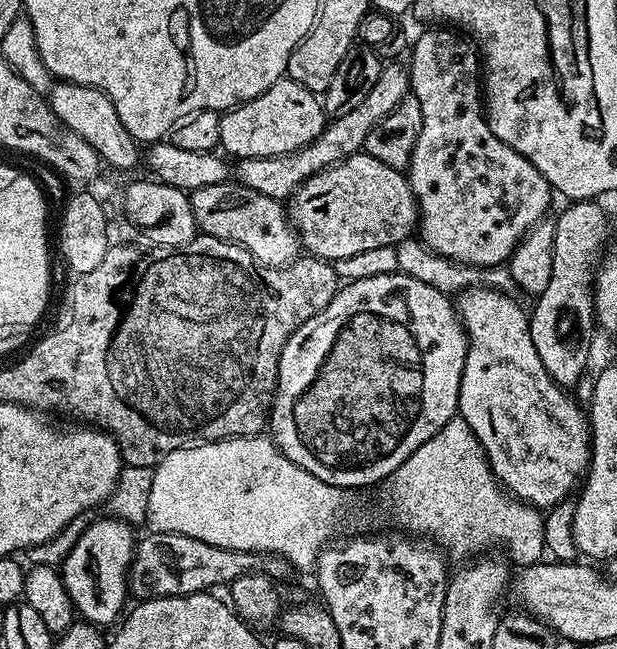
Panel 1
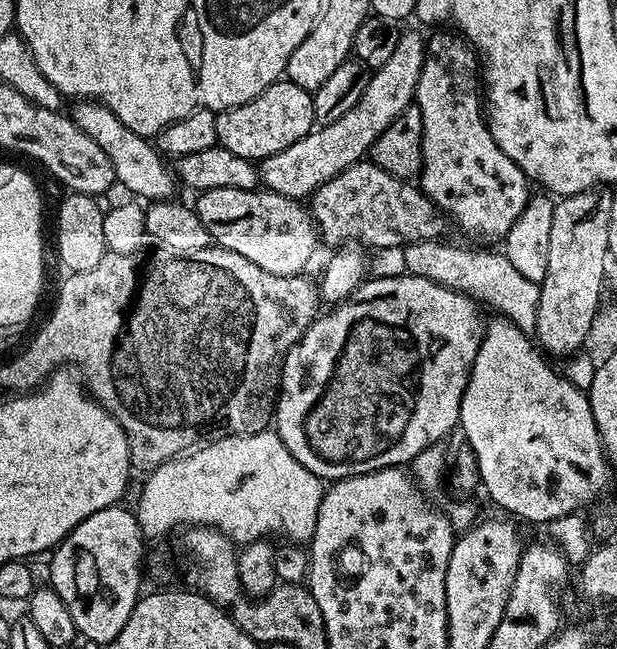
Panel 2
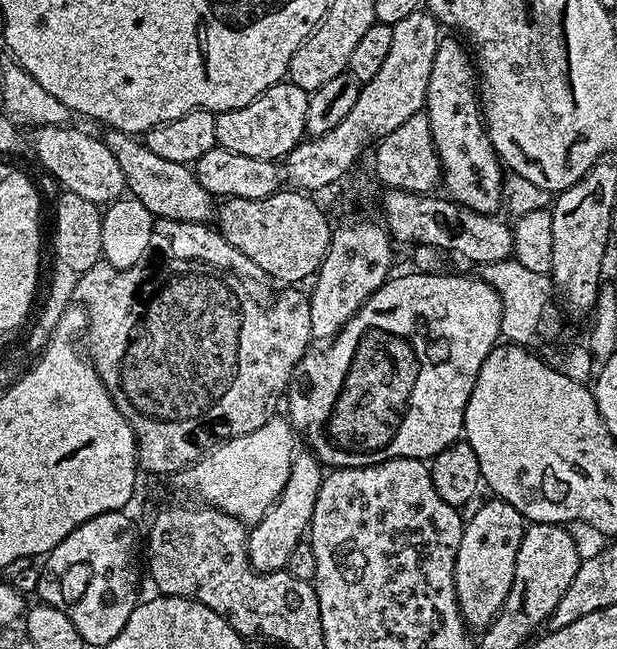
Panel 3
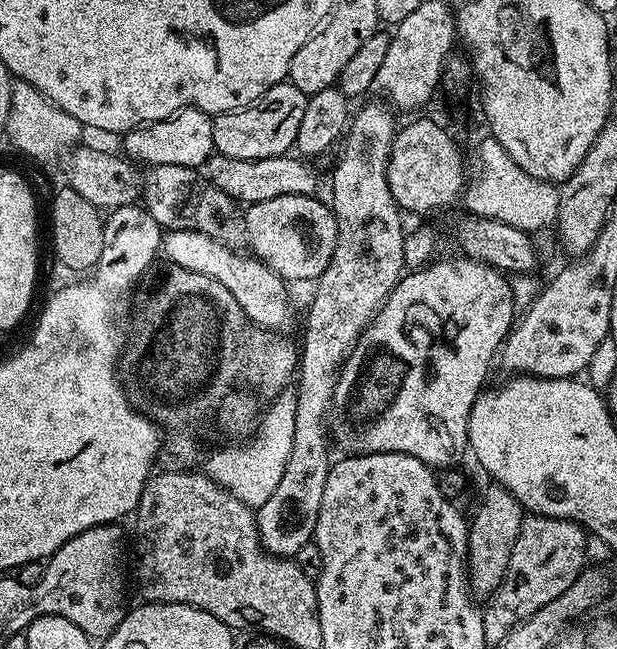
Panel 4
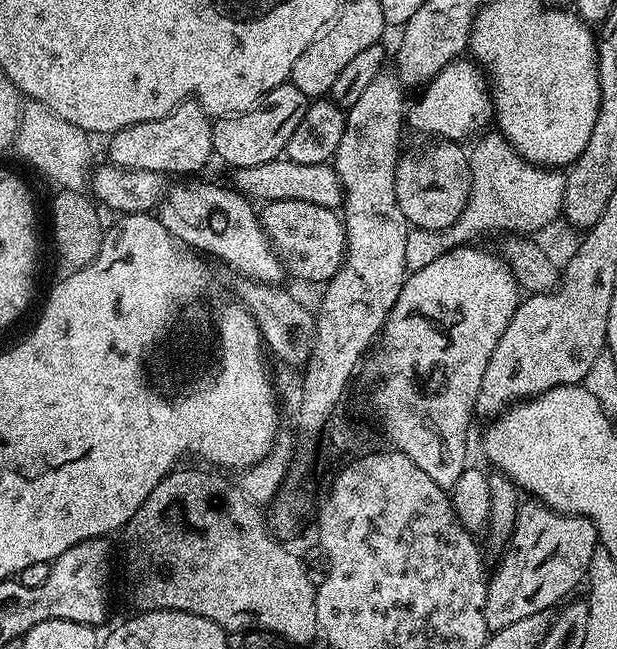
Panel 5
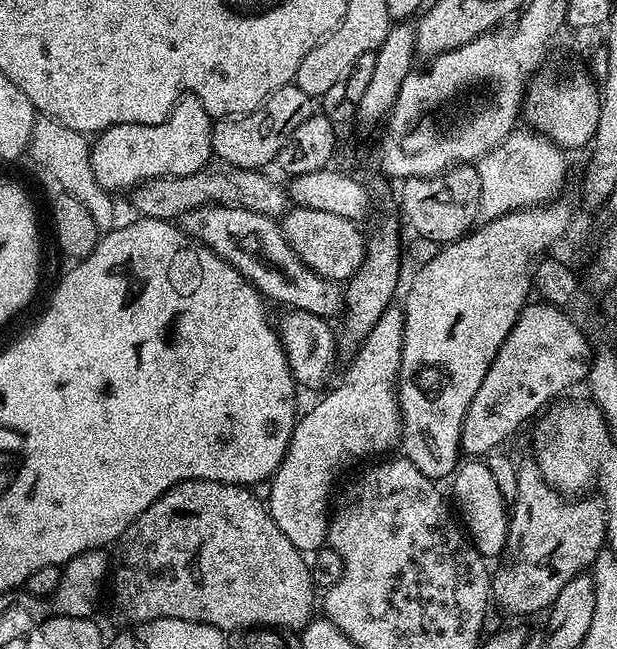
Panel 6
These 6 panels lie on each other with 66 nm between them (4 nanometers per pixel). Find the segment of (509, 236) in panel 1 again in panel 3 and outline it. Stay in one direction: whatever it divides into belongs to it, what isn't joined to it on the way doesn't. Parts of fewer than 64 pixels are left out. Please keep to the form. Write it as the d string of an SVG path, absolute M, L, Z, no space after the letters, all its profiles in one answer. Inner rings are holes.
M445 35L438 50L434 50L434 66L430 66L424 106L442 173L443 191L464 208L487 214L499 213L504 200L506 172L484 126L473 53L455 35Z

